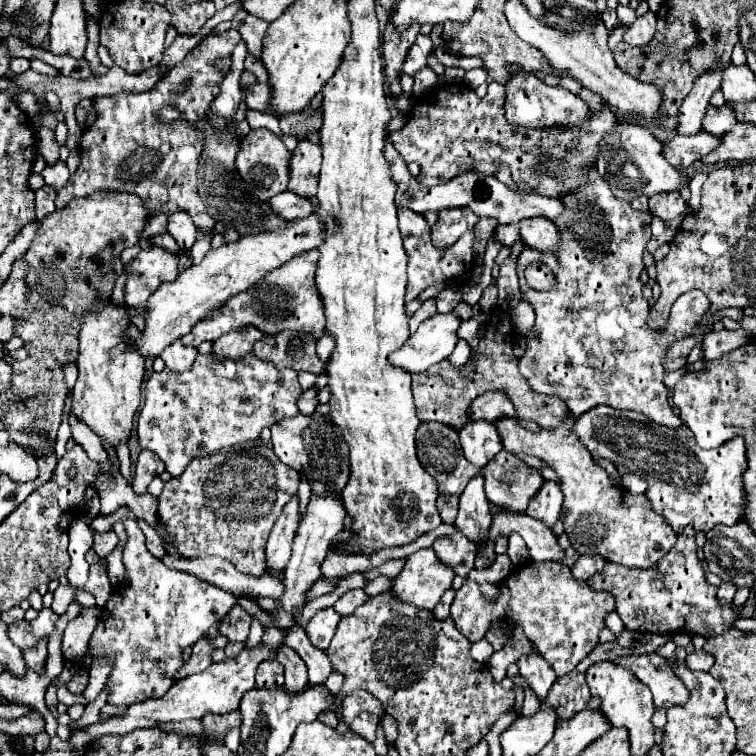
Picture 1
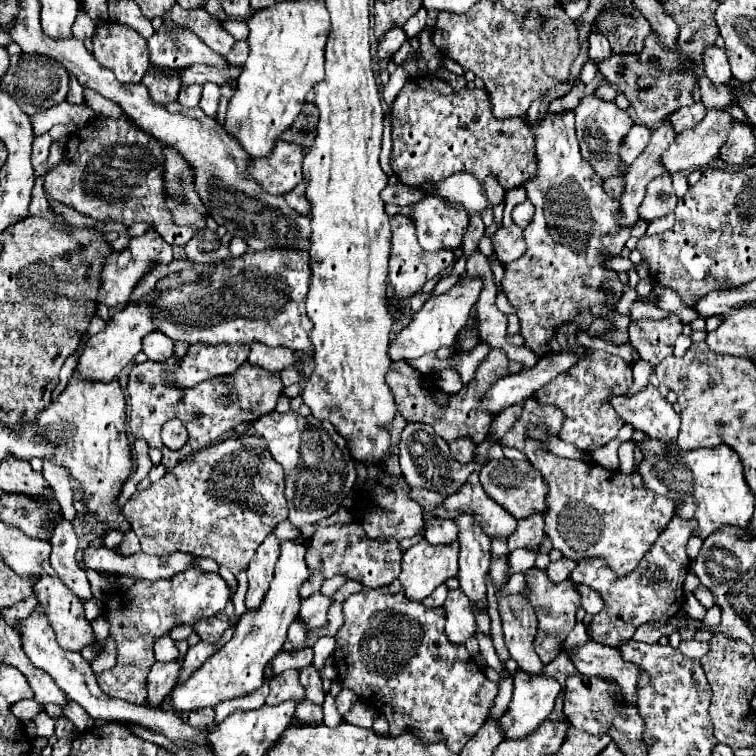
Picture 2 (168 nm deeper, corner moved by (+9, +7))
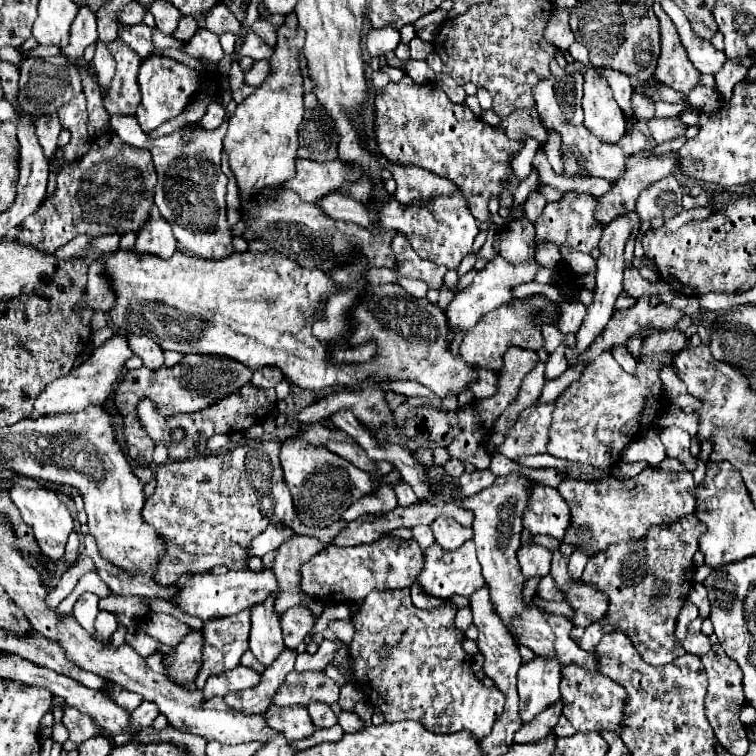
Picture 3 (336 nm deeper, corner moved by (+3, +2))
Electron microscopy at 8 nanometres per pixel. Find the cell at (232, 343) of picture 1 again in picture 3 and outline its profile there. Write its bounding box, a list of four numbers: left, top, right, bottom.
[114,355,252,465]

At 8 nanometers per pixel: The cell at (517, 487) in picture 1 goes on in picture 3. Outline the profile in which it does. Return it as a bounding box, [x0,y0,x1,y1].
[524,485,570,543]

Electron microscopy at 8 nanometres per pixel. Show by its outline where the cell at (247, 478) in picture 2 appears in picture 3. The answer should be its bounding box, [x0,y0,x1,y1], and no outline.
[142,441,302,585]

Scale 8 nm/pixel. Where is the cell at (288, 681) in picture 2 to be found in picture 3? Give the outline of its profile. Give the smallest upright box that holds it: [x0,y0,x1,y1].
[266,705,314,741]

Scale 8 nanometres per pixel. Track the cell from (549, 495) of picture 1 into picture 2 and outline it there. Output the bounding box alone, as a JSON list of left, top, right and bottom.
[507,512,544,552]

